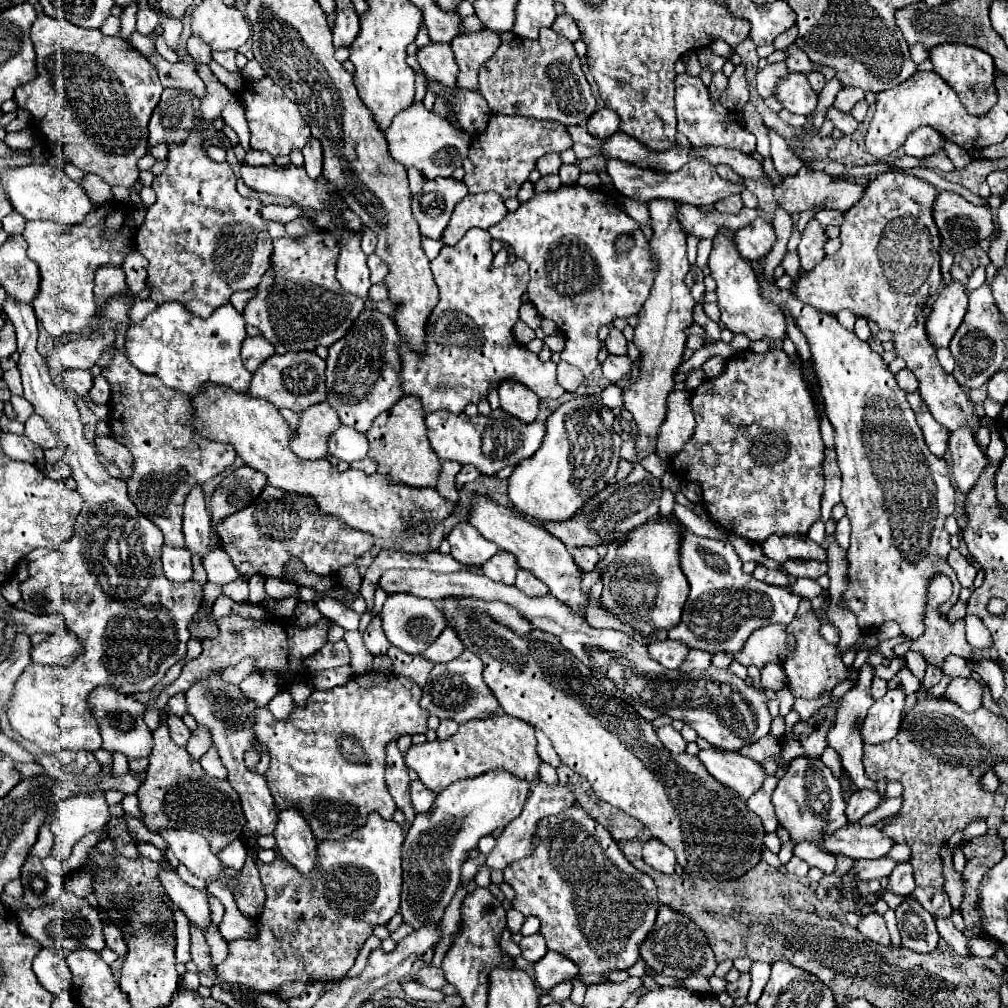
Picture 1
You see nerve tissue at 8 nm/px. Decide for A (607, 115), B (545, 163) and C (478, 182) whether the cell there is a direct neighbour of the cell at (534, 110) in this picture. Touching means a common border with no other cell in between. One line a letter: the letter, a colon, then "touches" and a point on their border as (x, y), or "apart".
A: touches (589, 117)
B: apart
C: touches (530, 117)

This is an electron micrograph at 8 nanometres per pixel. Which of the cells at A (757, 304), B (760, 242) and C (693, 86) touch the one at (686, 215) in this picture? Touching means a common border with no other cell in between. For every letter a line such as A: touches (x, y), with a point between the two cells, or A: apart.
A: touches (723, 227)
B: touches (748, 225)
C: apart

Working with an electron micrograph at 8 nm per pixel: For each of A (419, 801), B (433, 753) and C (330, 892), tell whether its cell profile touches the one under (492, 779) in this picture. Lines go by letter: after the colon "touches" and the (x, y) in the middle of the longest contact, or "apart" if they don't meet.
A: touches (430, 806)
B: touches (485, 773)
C: touches (401, 871)

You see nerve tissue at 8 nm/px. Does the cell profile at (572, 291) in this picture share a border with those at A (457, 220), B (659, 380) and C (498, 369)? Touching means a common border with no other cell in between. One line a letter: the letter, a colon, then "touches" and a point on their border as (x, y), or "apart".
A: touches (499, 221)
B: touches (653, 276)
C: touches (527, 270)

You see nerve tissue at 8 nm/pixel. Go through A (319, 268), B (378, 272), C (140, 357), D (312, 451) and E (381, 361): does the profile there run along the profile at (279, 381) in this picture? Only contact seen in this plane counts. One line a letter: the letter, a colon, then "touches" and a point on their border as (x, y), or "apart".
A: touches (294, 351)
B: apart
C: touches (250, 382)
D: touches (311, 405)
E: touches (325, 381)

